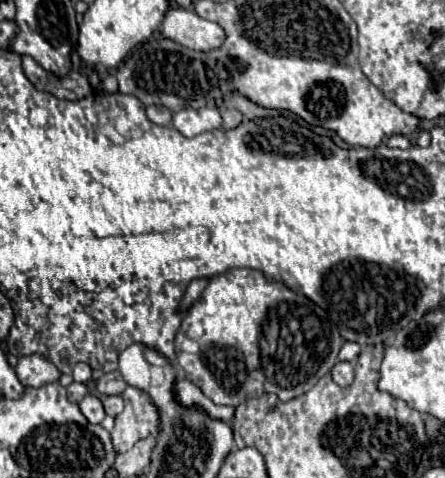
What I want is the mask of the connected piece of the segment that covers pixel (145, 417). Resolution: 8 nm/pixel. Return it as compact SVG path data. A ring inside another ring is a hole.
M127 385L121 397L125 399L125 409L115 417L111 431L115 453L127 453L139 439L159 431L159 409L145 391Z

